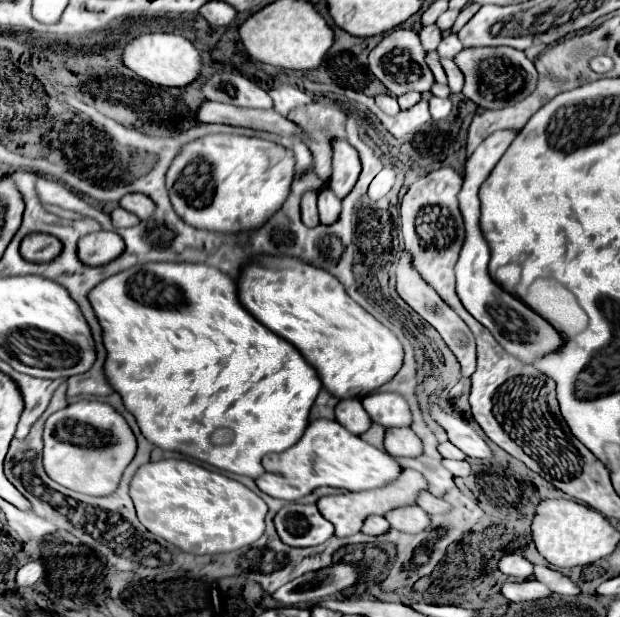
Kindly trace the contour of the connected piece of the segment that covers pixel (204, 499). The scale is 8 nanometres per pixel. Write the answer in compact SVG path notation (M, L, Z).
M186 459L142 465L130 483L138 521L156 537L192 555L218 555L248 547L264 535L268 505L242 483Z

